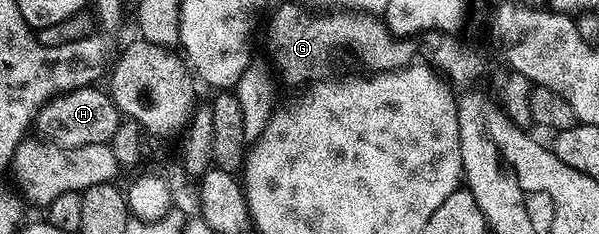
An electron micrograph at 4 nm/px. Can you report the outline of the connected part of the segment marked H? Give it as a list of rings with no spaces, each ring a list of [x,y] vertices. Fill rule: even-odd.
[[[86,85],[68,93],[58,93],[55,97],[48,97],[40,106],[33,120],[33,129],[42,140],[59,145],[63,149],[85,147],[89,143],[108,144],[115,134],[121,114],[111,101],[108,94],[95,85]]]

